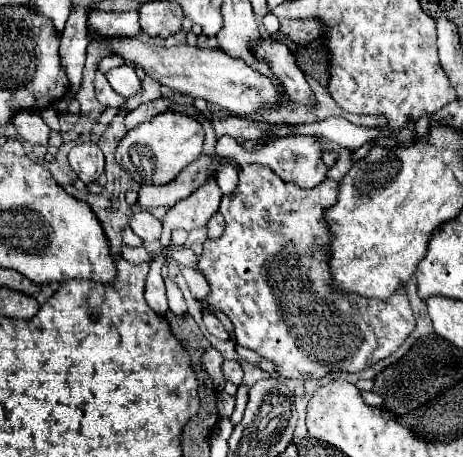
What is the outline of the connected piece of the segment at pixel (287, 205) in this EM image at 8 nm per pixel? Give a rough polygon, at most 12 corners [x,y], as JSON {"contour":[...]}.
{"contour":[[246,165],[196,271],[238,345],[292,379],[414,331],[406,291],[330,297],[322,209]]}

